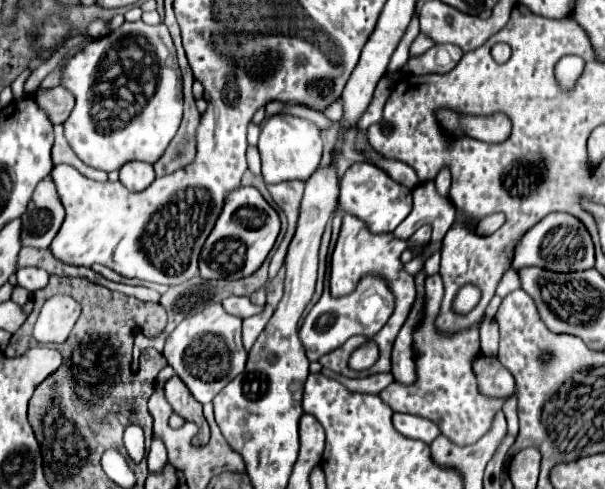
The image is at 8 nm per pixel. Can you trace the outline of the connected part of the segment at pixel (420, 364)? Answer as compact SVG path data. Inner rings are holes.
M440 275L426 277L426 323L420 321L412 333L414 337L414 361L416 361L416 381L410 385L402 385L398 381L390 383L386 389L378 393L378 397L398 413L410 413L424 417L438 425L440 433L448 437L456 445L472 445L482 435L486 435L492 427L494 415L502 409L504 401L510 397L486 397L478 389L476 375L472 371L472 363L482 355L478 329L462 331L454 337L442 337L434 329L434 319L440 309L440 301L444 295Z

